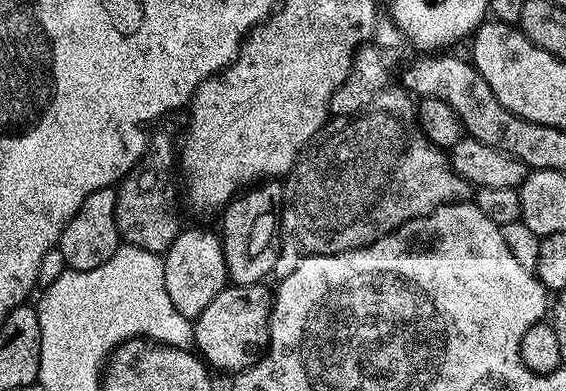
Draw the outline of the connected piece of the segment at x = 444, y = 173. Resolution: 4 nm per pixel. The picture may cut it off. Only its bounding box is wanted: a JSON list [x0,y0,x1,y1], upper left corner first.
[287,97,471,255]

